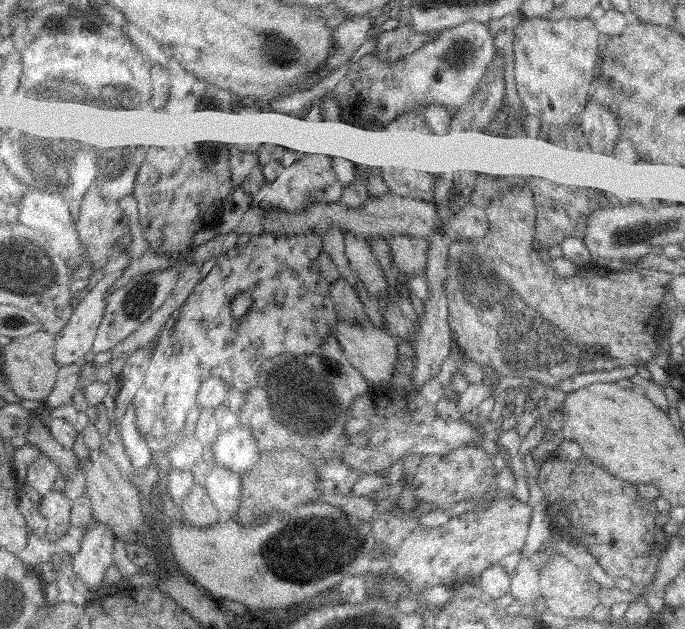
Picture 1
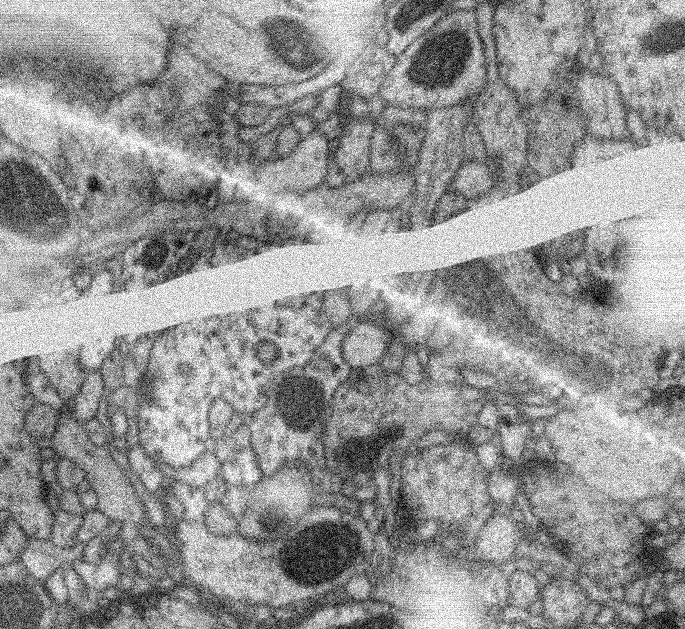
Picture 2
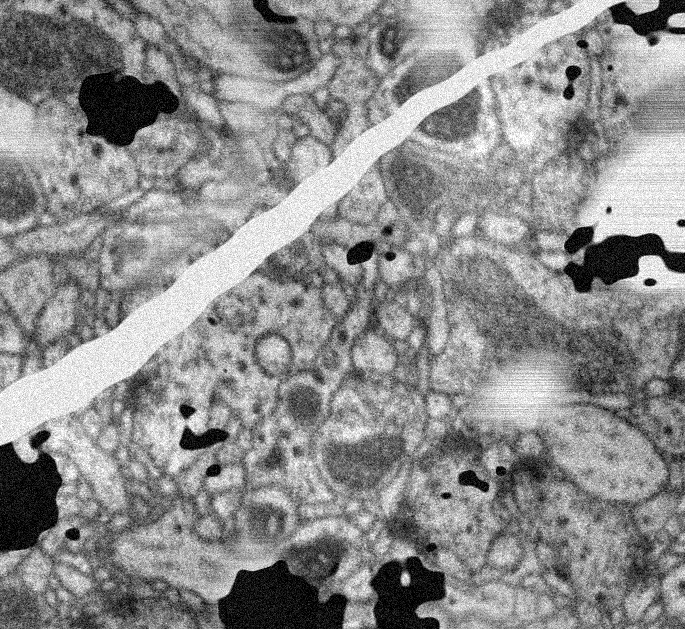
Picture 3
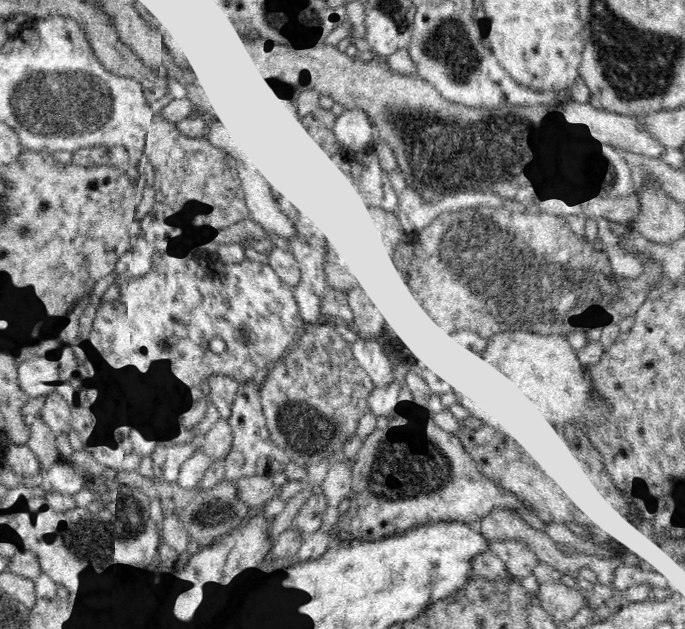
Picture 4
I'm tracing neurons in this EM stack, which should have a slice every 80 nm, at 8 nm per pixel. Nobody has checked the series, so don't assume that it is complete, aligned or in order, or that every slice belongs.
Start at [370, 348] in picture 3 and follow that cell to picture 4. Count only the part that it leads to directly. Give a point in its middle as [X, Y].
[367, 351]

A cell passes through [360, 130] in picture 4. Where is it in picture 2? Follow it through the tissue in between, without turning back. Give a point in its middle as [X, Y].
[304, 168]

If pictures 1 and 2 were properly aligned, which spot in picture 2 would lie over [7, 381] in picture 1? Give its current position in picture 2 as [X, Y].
[40, 383]

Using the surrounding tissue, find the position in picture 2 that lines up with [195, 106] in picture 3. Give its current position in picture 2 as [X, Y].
[199, 109]

